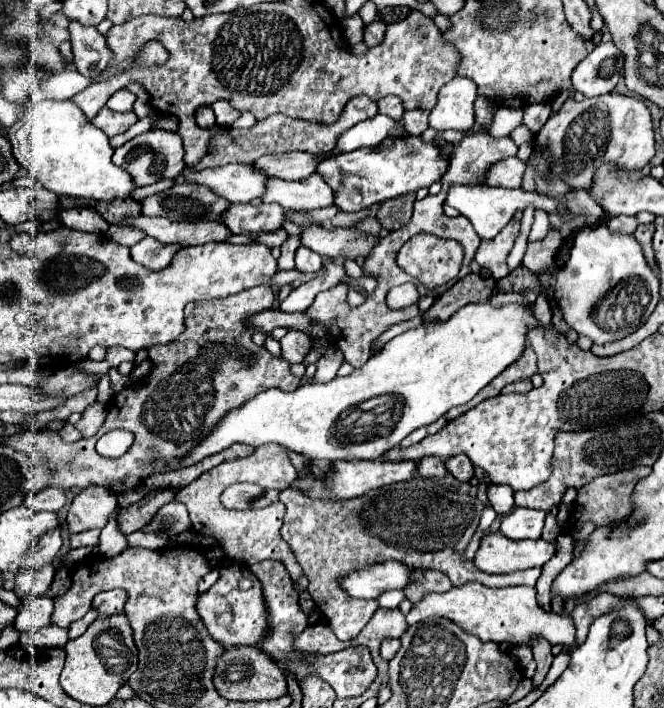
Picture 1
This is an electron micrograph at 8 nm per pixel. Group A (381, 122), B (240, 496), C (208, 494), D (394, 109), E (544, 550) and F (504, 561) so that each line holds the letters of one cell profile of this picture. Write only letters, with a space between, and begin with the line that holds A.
A
B
C
D
E F

